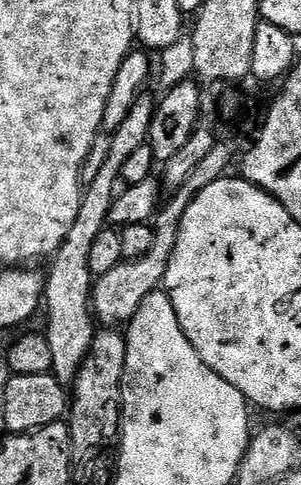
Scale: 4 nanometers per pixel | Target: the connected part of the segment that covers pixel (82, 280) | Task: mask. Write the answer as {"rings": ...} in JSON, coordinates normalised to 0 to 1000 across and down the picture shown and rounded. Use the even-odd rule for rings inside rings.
{"rings":[[[468,194],[422,231],[409,256],[362,282],[362,324],[355,334],[316,359],[316,371],[279,381],[269,400],[262,441],[249,441],[249,458],[236,458],[236,474],[223,474],[223,491],[189,509],[169,530],[176,546],[163,553],[163,569],[143,577],[143,643],[163,654],[150,660],[143,682],[156,697],[156,713],[169,713],[173,775],[199,792],[239,794],[256,767],[269,761],[276,738],[302,718],[316,682],[316,660],[302,649],[302,608],[316,571],[302,557],[302,505],[362,462],[362,437],[375,431],[382,394],[405,369],[402,353],[435,315],[475,301],[495,287],[502,243],[515,221],[512,200]]]}

